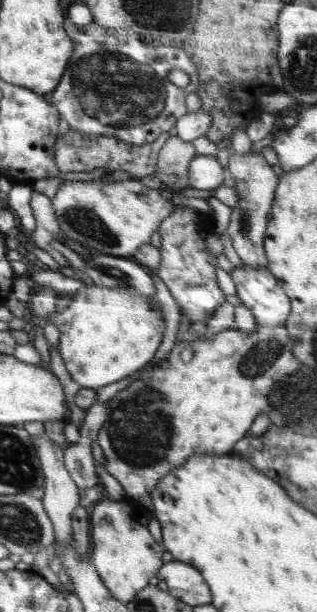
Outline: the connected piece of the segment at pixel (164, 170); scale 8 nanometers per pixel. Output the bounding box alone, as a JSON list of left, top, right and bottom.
[154,136,196,192]

